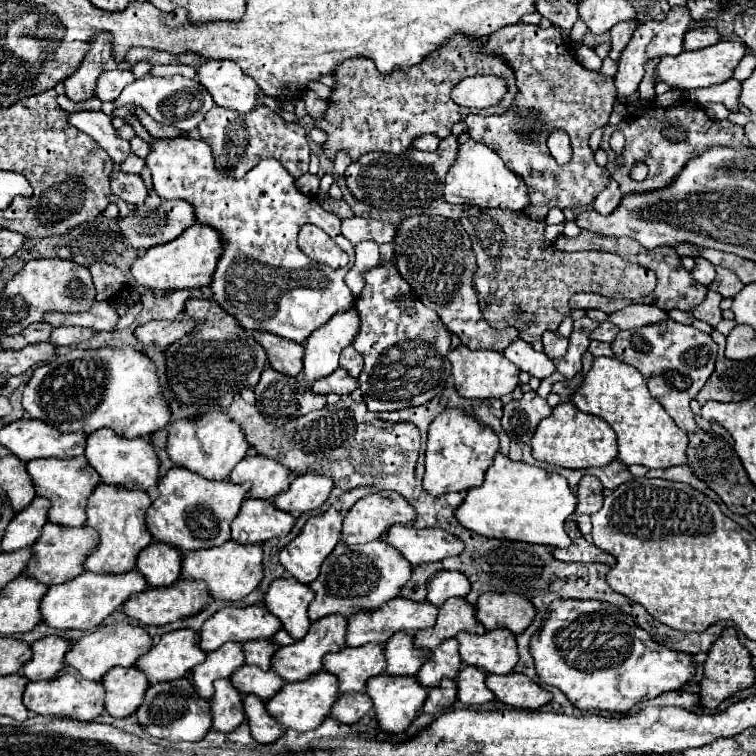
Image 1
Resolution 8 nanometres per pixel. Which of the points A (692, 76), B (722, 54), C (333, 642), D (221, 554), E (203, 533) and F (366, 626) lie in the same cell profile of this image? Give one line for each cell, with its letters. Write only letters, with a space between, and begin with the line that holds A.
A B
C
D
E
F

